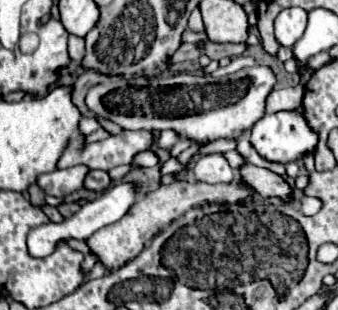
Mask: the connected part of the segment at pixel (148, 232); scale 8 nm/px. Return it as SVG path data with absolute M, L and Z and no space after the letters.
M176 181L170 185L162 185L156 191L150 191L146 195L142 195L130 209L130 213L126 213L120 221L102 227L98 233L94 233L88 239L90 249L100 257L100 261L106 265L108 271L114 271L118 267L122 267L128 259L136 257L144 245L160 231L164 229L170 221L182 217L188 209L202 205L202 203L238 203L246 197L254 195L254 191L250 187L246 187L242 181L230 181L230 183L218 183L218 185L208 185L208 183L200 183L200 181Z

